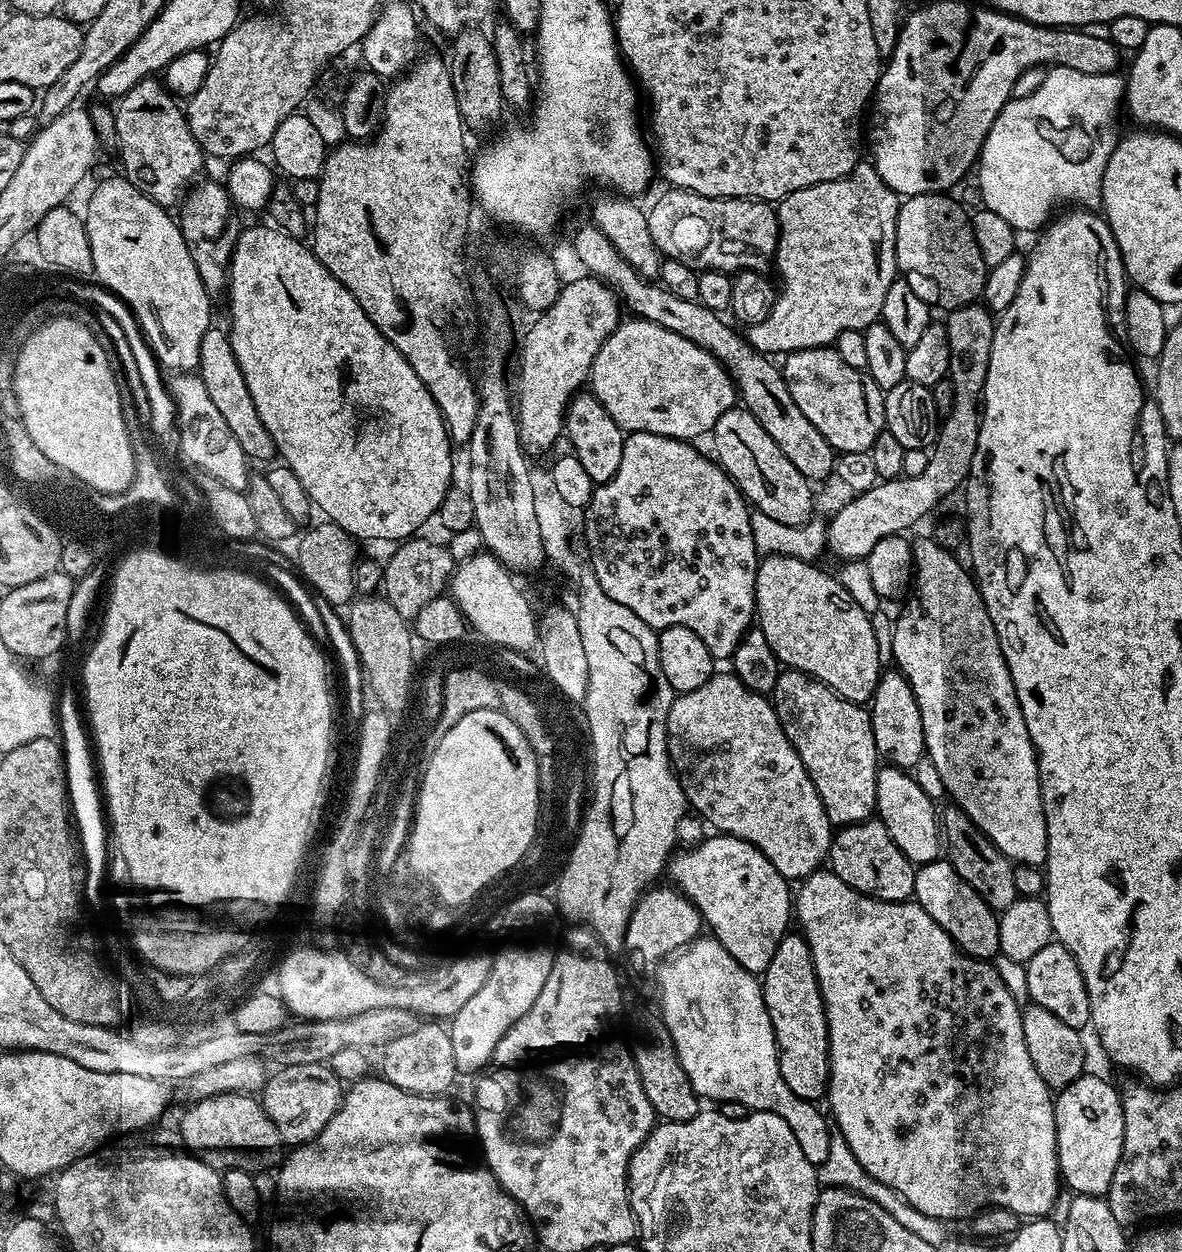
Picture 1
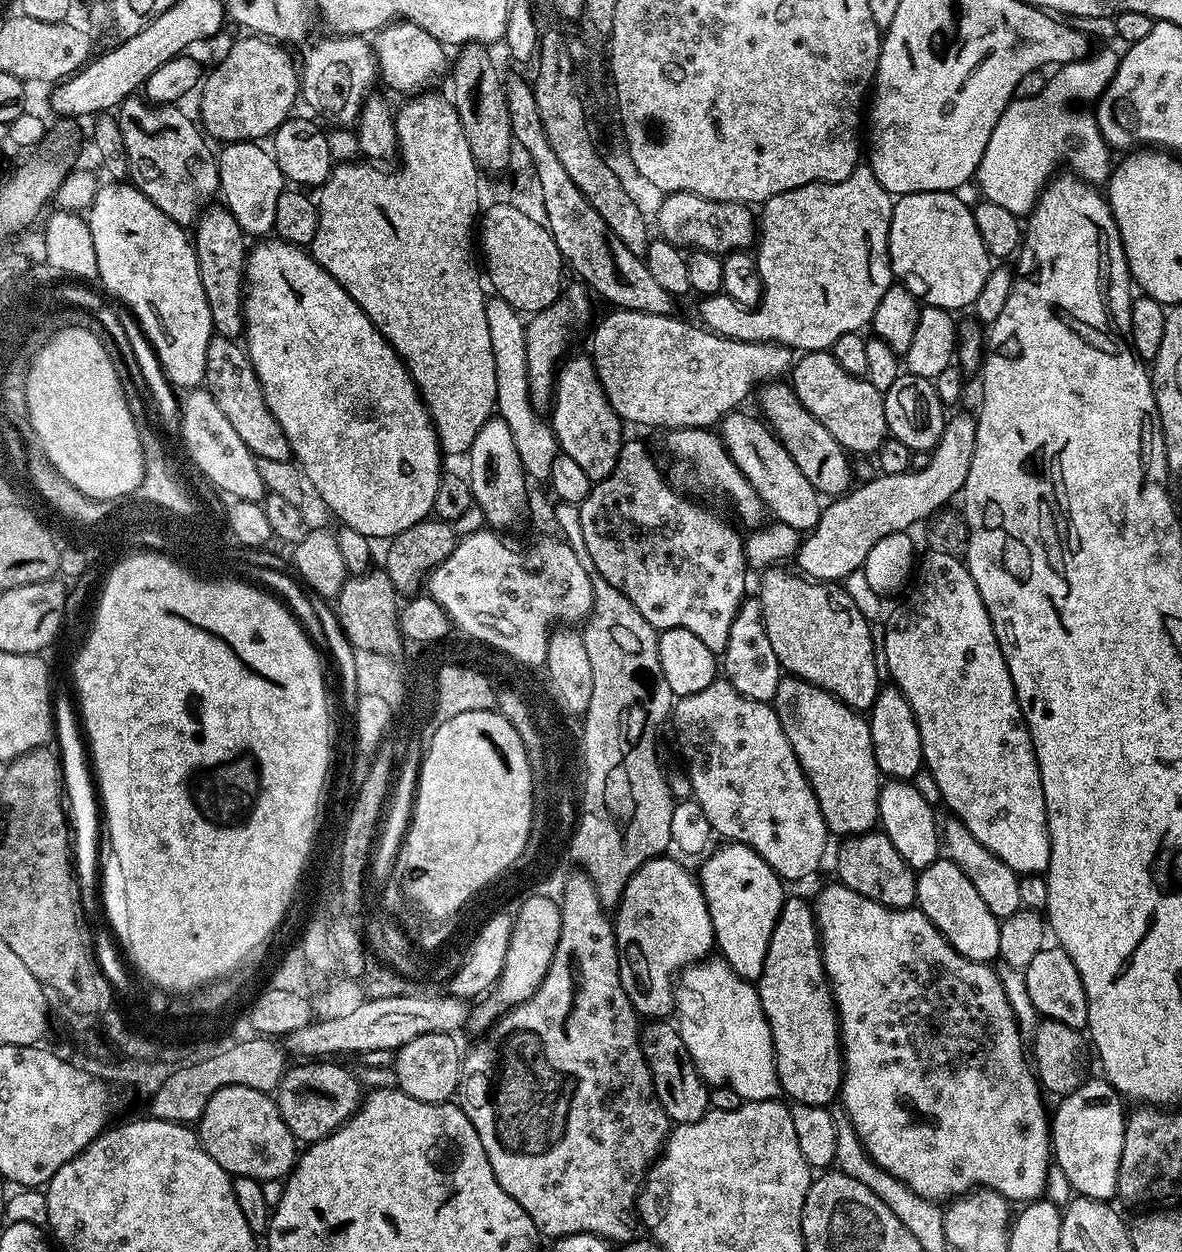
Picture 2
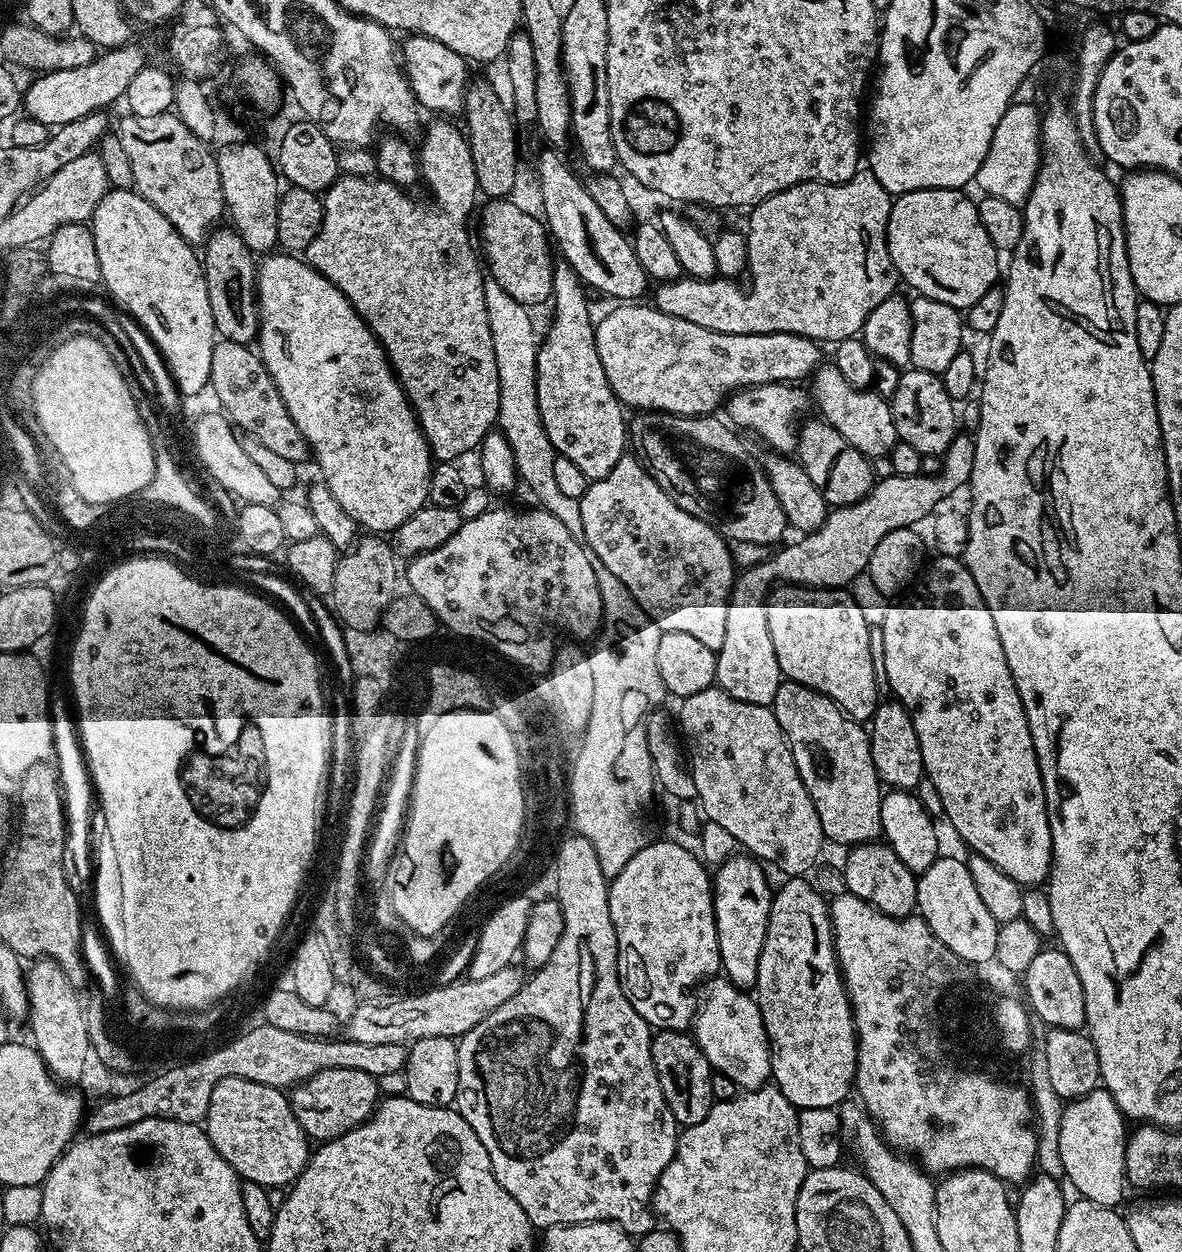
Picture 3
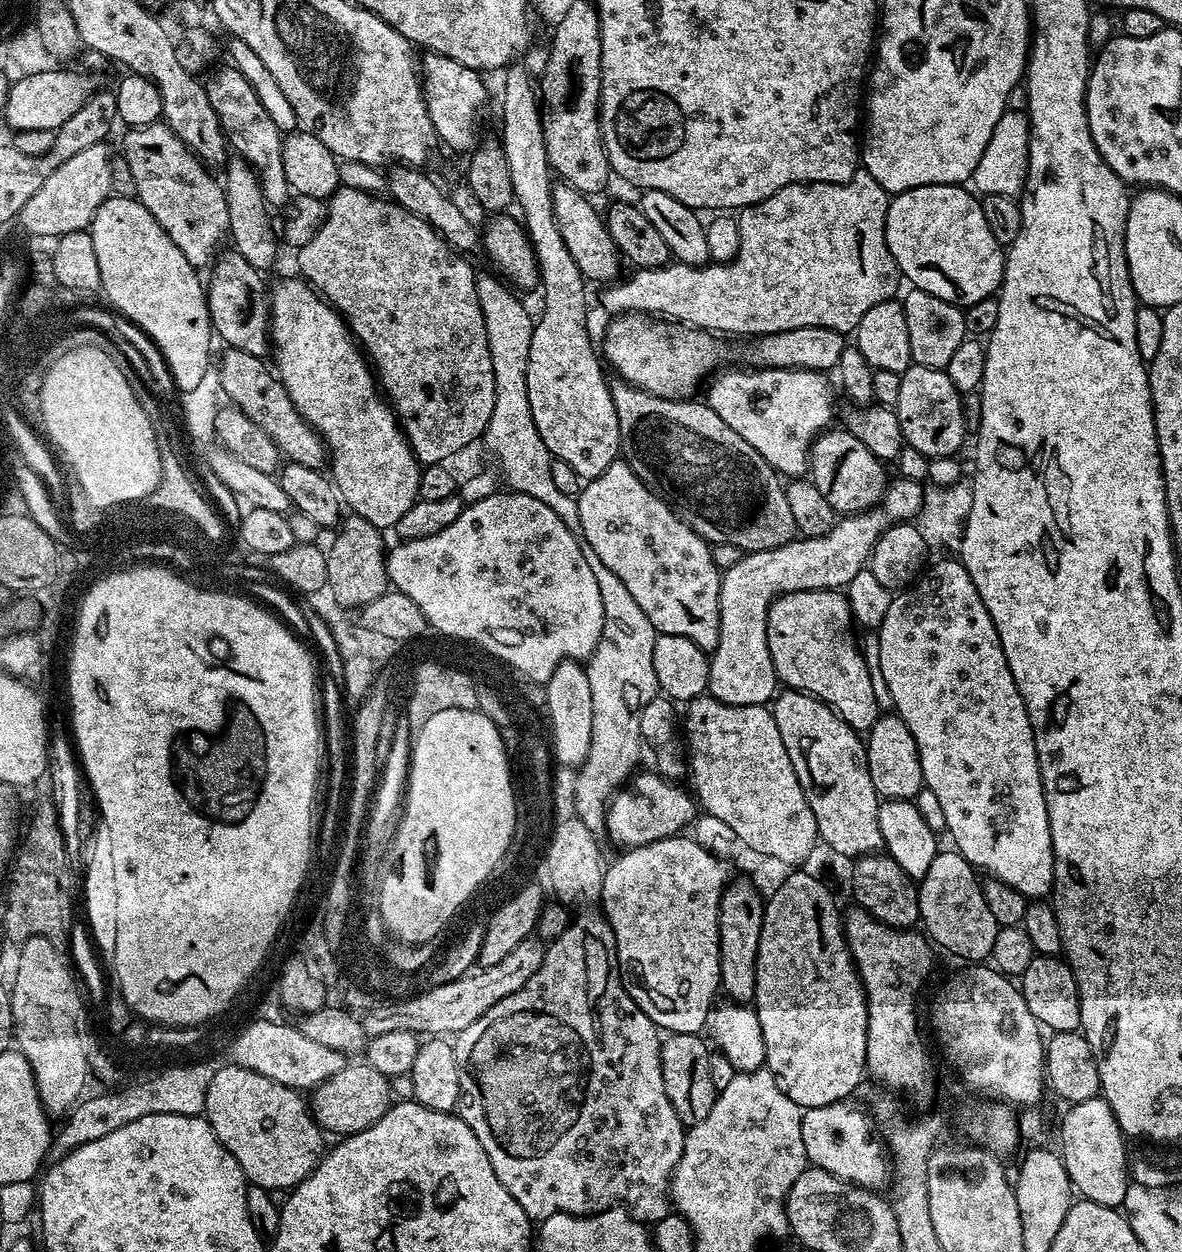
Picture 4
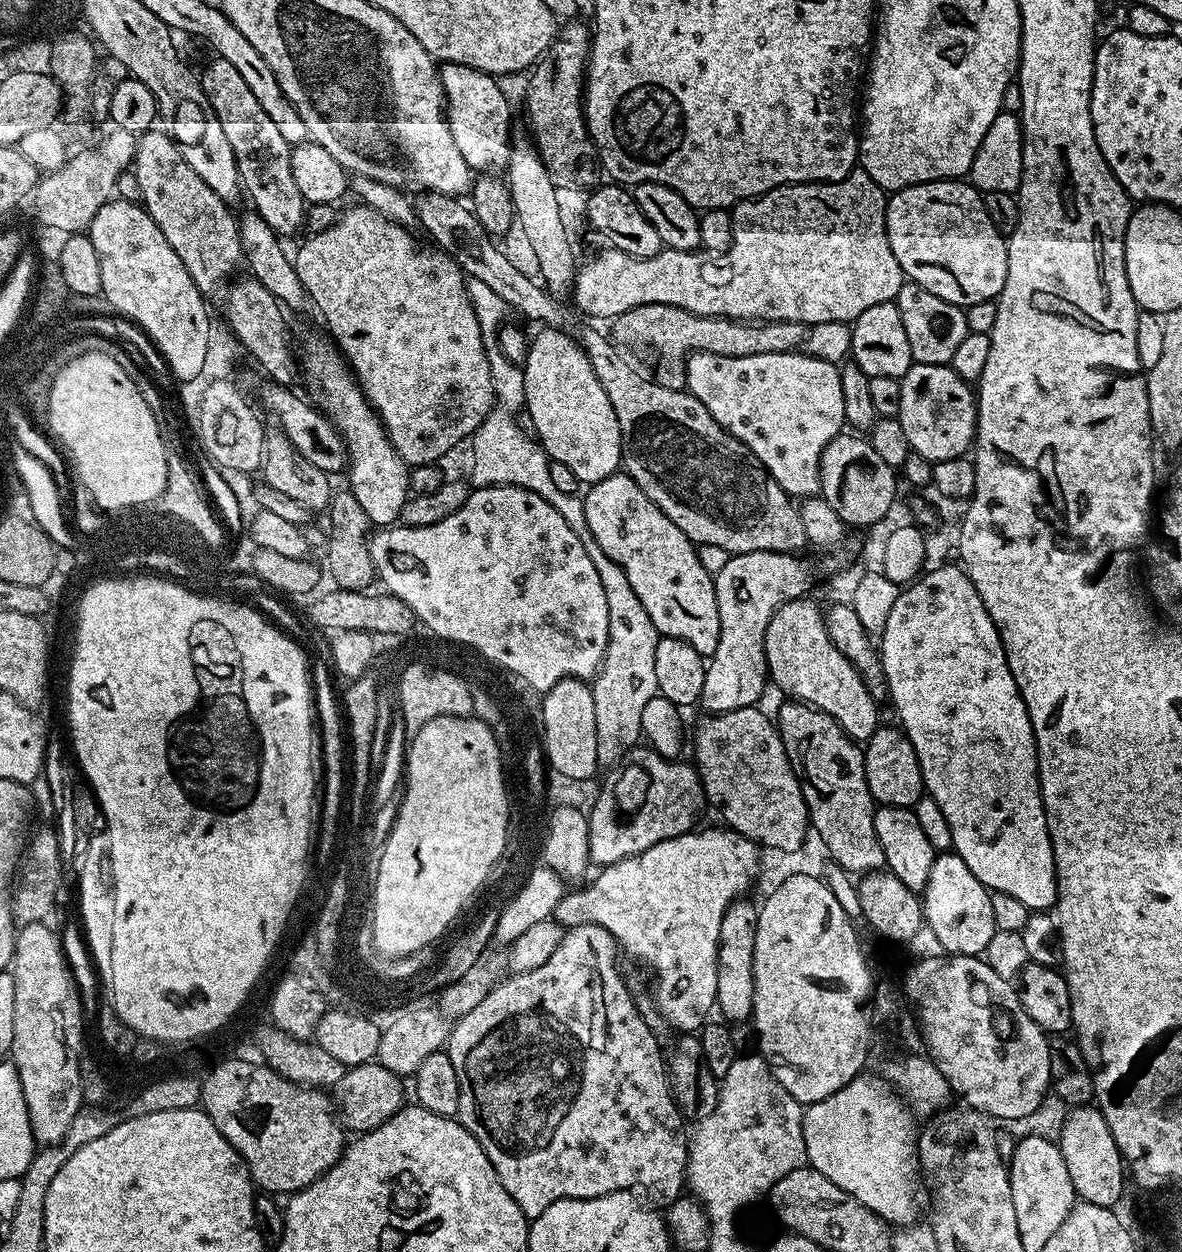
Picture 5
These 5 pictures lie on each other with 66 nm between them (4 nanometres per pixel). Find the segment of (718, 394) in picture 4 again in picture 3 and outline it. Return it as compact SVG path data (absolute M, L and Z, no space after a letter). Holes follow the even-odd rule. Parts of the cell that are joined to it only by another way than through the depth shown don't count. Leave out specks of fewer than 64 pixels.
M763 384L753 388L741 388L739 392L733 392L726 401L729 416L727 419L737 429L745 428L758 439L765 440L772 447L773 453L795 453L802 417L805 415L804 407L809 407L810 404L805 389L803 392L800 388L803 387L791 384Z

